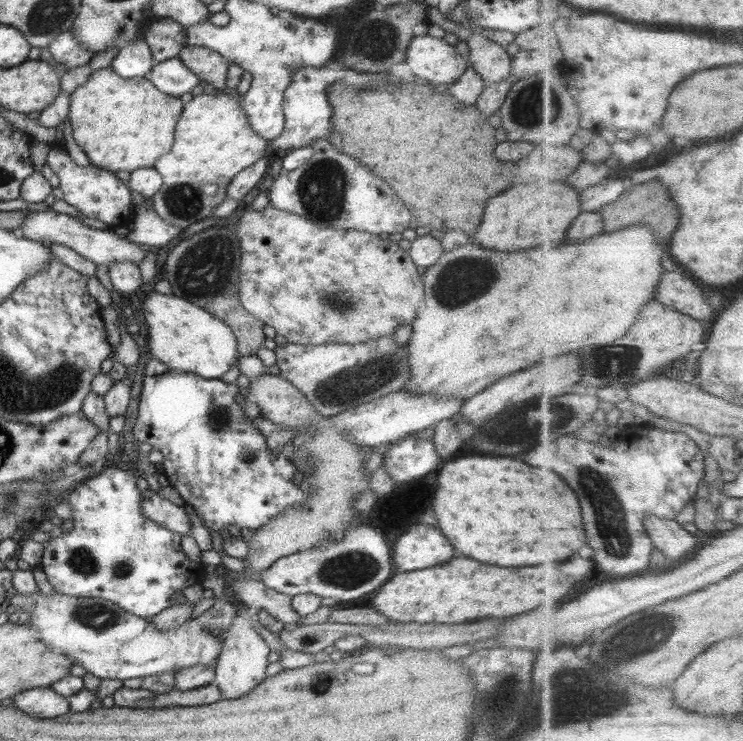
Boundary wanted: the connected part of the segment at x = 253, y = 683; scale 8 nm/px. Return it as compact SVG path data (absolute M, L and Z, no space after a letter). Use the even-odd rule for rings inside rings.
M236 612L230 630L226 630L226 633L222 634L222 648L214 666L213 684L220 688L224 699L242 698L267 678L266 667L269 664L268 654L270 651L264 638L254 630L254 617Z

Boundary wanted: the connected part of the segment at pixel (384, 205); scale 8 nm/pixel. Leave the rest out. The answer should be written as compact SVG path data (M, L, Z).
M314 140L312 158L289 172L283 172L270 187L267 198L272 207L297 214L316 226L359 230L370 234L400 234L415 225L410 210L394 190L372 170L342 154L330 141Z

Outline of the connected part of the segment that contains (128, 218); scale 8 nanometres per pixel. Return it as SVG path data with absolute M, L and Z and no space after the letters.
M52 143L51 148L47 156L47 164L60 179L59 187L64 193L64 204L74 206L85 216L102 220L110 228L127 227L132 222L131 190L116 177L116 173L96 165L77 164L60 144Z

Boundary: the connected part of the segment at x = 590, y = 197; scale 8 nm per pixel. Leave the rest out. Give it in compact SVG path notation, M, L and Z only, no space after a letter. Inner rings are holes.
M606 179L604 182L581 191L584 212L600 211L618 201L626 191L625 179Z

